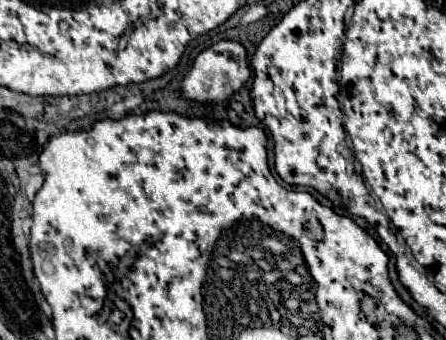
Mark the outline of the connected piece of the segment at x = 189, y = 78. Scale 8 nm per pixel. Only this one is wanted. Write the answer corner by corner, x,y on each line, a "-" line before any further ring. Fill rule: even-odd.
221,40
213,44
211,48
203,50
195,62
191,72
181,82
183,98
187,100
199,100
199,102
223,102
231,94
235,94
251,76
251,66
247,60
247,50
243,44
233,40

